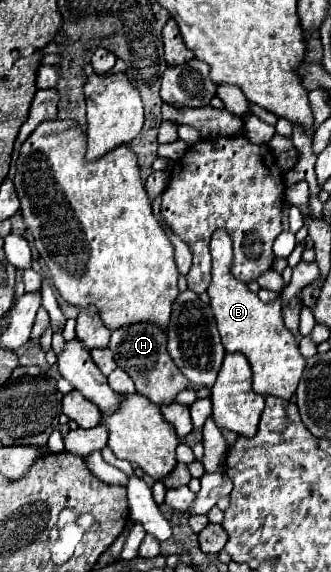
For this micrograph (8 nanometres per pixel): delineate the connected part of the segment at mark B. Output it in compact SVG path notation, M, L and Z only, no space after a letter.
M224 229L214 231L210 241L210 251L212 251L212 281L208 287L208 295L226 353L238 351L246 355L254 373L252 387L256 393L290 399L296 393L306 361L298 349L296 337L292 337L292 333L286 329L282 321L280 297L272 303L262 303L258 295L246 287L246 283L238 281L230 273L232 241Z

